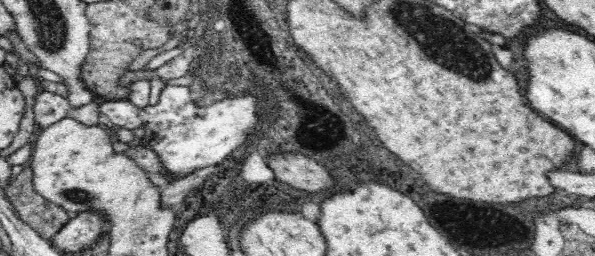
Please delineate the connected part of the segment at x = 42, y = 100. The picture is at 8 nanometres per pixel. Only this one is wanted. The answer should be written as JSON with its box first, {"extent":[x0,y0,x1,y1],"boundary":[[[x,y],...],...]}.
{"extent":[33,91,71,130],"boundary":[[[49,91],[39,93],[34,98],[33,113],[37,130],[65,119],[71,109],[67,98]]]}

